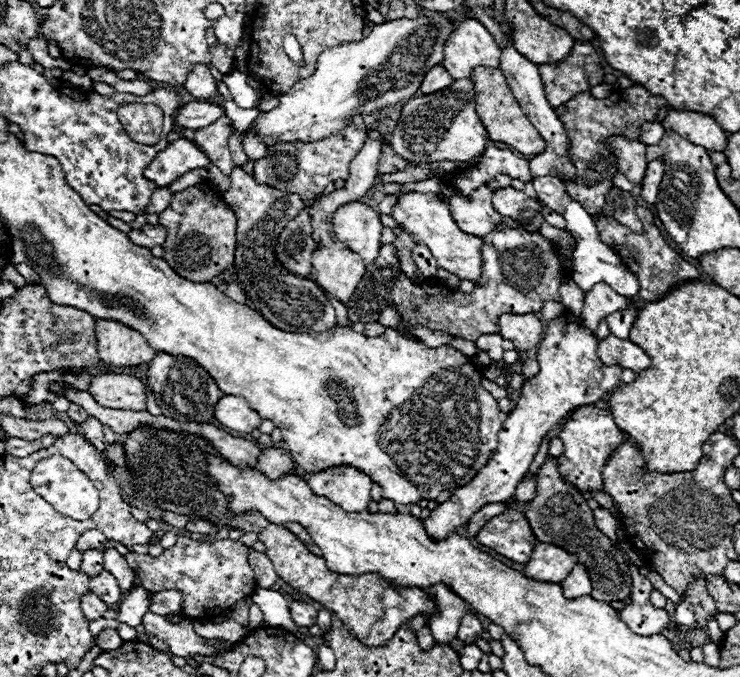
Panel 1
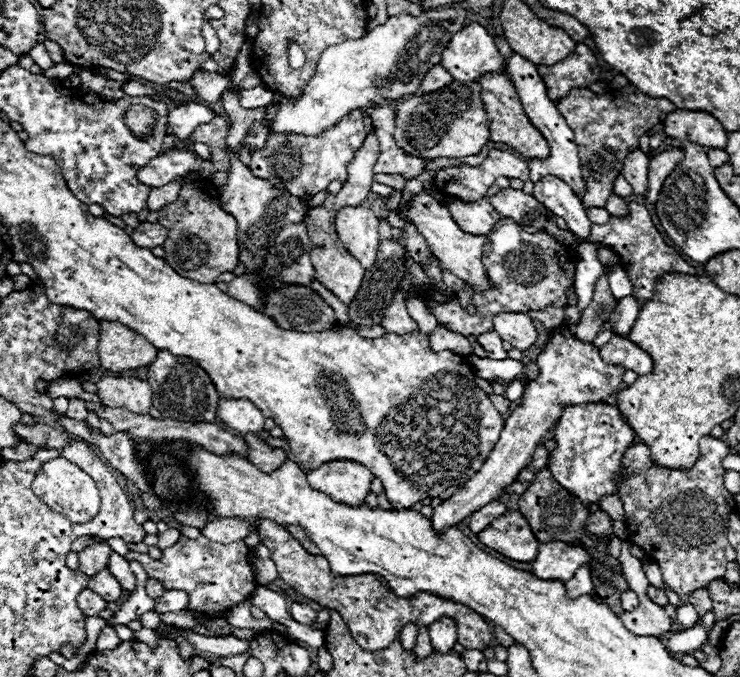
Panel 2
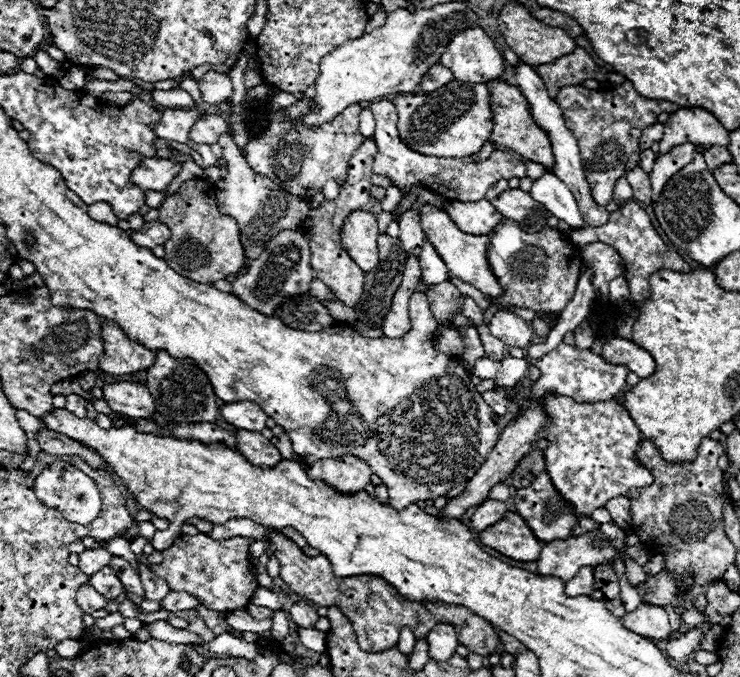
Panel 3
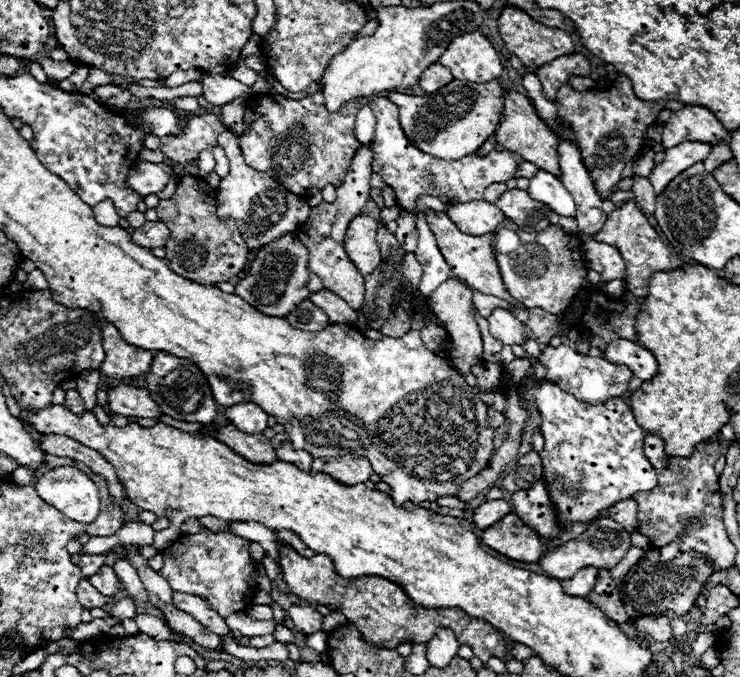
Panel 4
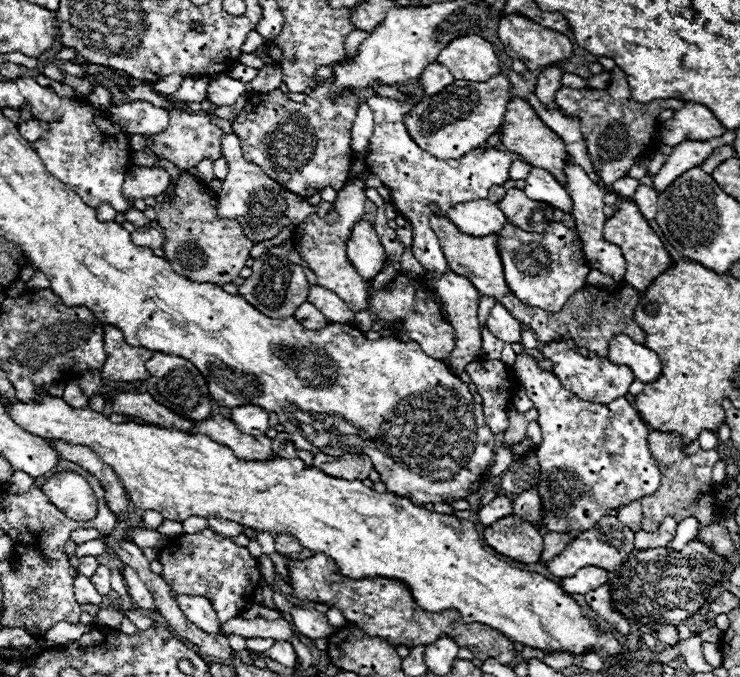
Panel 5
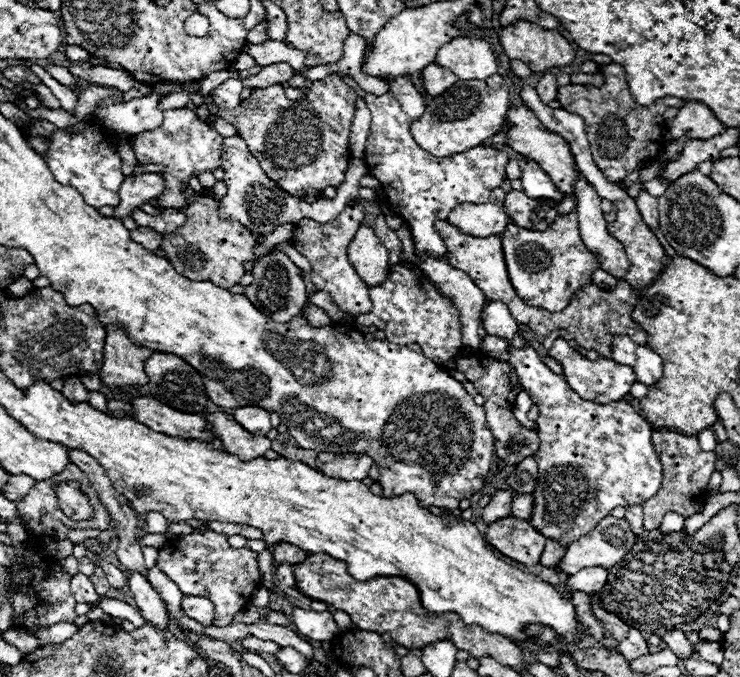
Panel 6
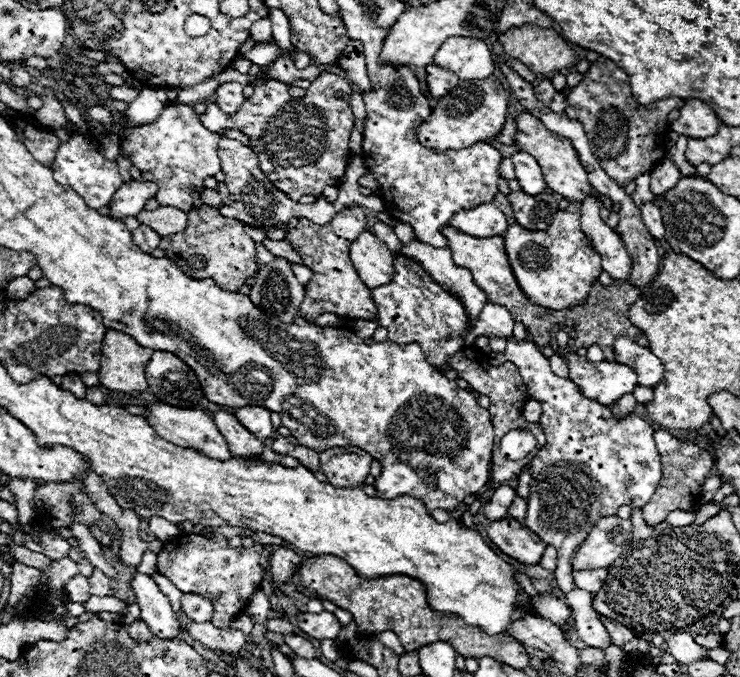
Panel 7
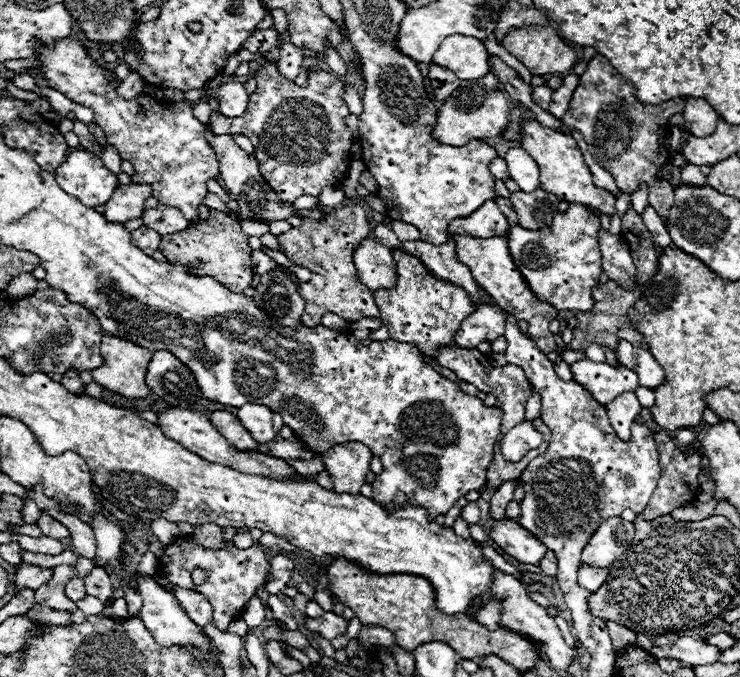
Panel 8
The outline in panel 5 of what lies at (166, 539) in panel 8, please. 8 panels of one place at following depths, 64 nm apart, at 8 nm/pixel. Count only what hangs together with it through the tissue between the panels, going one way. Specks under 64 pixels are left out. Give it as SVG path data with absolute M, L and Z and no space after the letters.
M146 510L144 516L142 516L142 522L144 522L144 528L148 528L148 530L158 530L160 524L164 522L164 518L162 518L158 512L154 512L154 510Z

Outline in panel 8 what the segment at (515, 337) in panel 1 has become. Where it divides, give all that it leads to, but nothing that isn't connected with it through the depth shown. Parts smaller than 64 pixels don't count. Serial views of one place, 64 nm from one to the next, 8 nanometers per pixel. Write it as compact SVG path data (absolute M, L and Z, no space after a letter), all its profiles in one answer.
M480 304L474 314L470 314L454 334L454 344L460 348L476 348L478 342L492 342L504 336L504 312L490 304Z

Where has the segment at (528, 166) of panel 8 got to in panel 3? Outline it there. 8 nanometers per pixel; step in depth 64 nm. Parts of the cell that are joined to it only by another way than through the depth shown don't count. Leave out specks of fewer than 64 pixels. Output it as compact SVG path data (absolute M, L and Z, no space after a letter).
M542 174L532 182L530 196L546 206L556 218L568 222L572 228L584 228L584 220L578 212L578 204L574 194L566 188L566 184L554 174Z

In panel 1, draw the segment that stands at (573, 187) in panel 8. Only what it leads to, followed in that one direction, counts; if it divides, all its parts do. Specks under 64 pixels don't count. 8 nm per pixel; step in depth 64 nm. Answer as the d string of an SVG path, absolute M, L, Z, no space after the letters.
M474 70L474 90L478 102L478 114L488 130L488 138L494 142L506 142L514 150L522 152L524 156L536 156L546 150L546 142L538 134L538 130L528 122L520 104L516 102L502 70Z

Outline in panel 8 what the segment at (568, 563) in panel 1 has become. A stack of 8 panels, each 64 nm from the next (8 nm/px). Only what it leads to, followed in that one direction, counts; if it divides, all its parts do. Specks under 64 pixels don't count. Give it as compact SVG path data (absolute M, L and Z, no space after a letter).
M608 518L598 526L594 532L594 538L586 544L586 550L582 550L582 564L604 568L610 566L614 560L620 558L620 554L626 552L630 546L630 540L634 538L634 524L624 518Z

